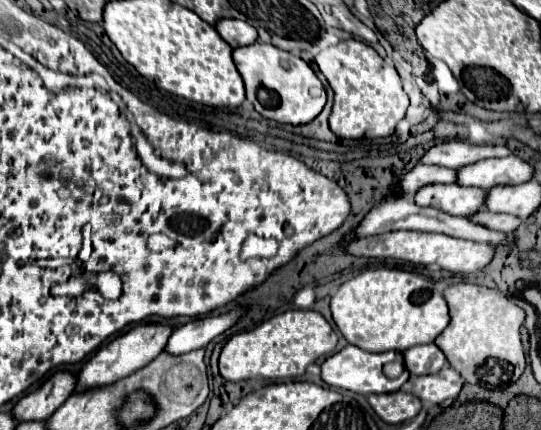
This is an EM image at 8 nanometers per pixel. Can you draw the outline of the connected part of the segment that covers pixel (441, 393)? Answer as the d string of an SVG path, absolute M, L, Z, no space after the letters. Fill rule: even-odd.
M444 365L438 373L416 377L412 383L412 393L420 401L440 405L444 399L456 399L462 385L462 377L450 365Z

